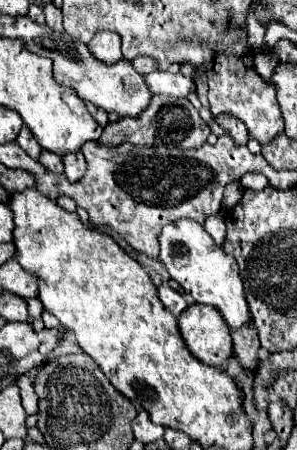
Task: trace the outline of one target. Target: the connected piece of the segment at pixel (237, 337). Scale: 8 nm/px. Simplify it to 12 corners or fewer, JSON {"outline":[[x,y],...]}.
{"outline":[[254,324],[232,330],[234,356],[254,368],[260,350]]}

